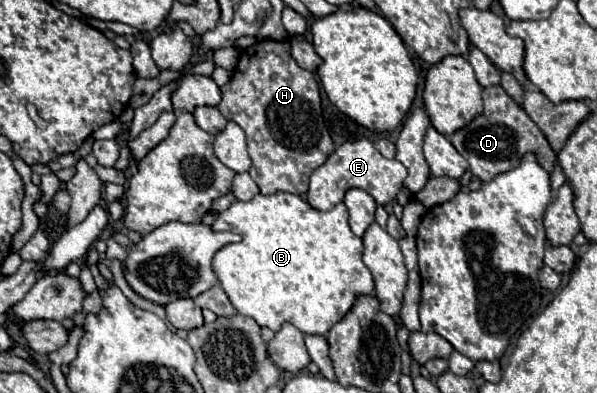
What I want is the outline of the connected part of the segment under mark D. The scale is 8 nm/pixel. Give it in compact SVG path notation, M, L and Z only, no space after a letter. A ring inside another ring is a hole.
M501 86L483 88L483 114L477 116L471 124L461 128L459 132L451 134L449 140L455 146L455 150L469 162L473 176L477 176L483 182L493 180L497 174L509 172L517 168L527 152L535 154L539 162L547 162L547 172L553 174L555 168L555 152L547 144L545 136L537 128L537 124L525 114L523 108L519 108Z

